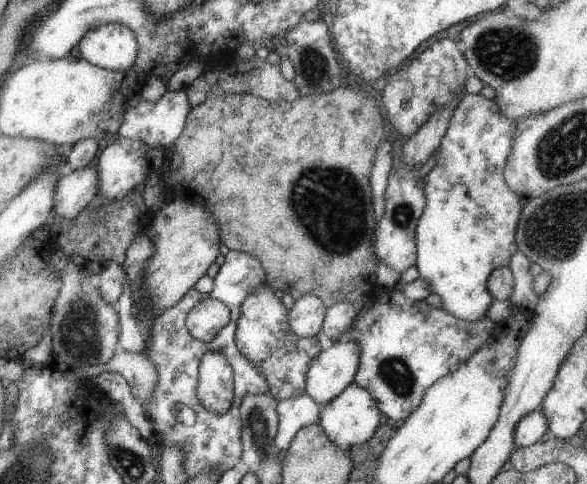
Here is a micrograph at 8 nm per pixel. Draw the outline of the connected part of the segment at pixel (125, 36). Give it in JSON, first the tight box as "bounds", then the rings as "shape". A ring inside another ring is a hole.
{"bounds":[78,23,138,71],"shape":[[[107,23],[89,31],[78,45],[85,60],[112,71],[134,67],[138,55],[134,32],[117,23]]]}

